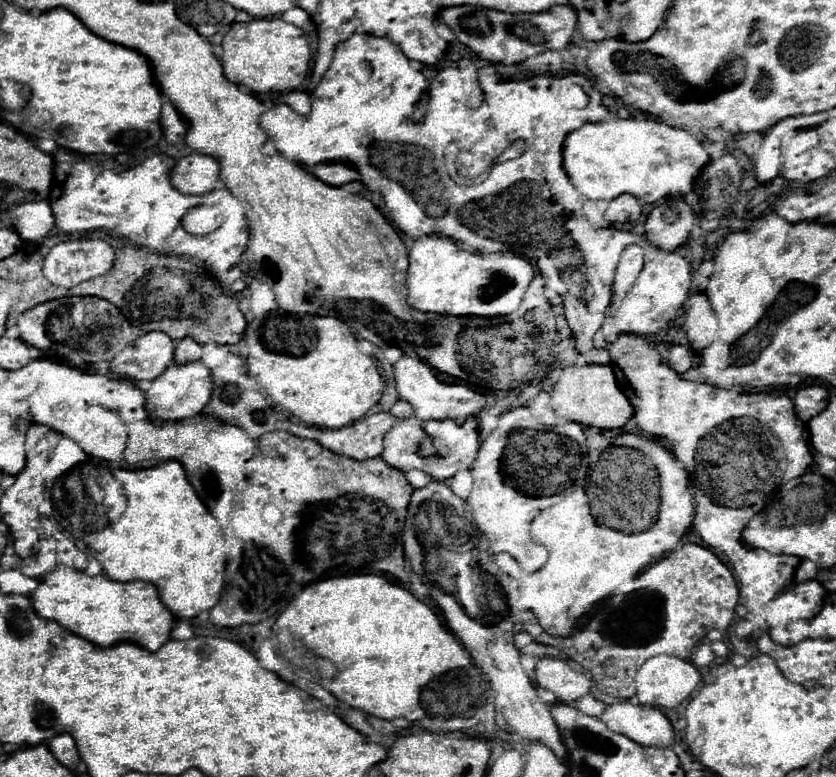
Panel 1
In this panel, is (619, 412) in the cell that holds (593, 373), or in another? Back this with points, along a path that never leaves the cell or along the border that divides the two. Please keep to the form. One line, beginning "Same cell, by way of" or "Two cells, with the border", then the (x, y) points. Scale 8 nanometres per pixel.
Same cell, by way of (599, 395)

